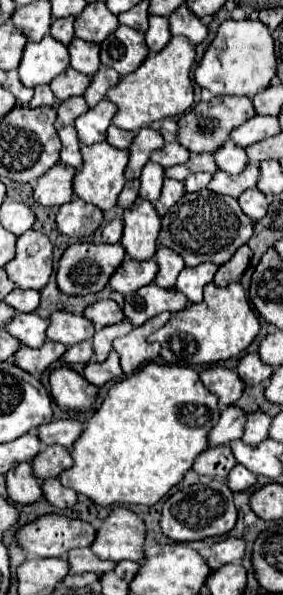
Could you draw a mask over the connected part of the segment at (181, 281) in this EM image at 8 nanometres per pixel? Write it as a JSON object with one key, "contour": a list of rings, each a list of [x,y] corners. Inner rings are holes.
{"contour":[[[203,263],[203,265],[191,267],[191,269],[185,267],[183,273],[179,273],[179,277],[177,277],[175,289],[185,293],[185,297],[191,303],[199,303],[203,299],[203,287],[213,281],[215,271],[217,271],[217,265],[211,265],[211,263]]]}

